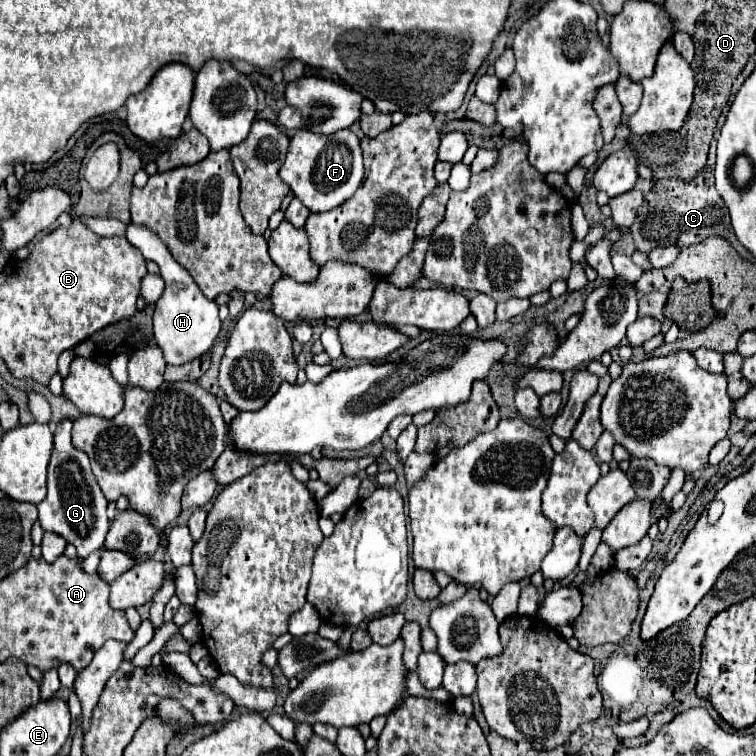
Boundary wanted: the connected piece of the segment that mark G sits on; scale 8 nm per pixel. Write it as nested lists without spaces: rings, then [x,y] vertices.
[[[62,420],[54,432],[54,450],[48,464],[48,496],[38,504],[38,522],[44,530],[52,530],[54,534],[60,534],[68,544],[72,544],[80,558],[86,558],[104,546],[104,538],[110,526],[106,518],[108,500],[104,498],[90,470],[88,456],[72,446],[70,430],[72,420]]]

